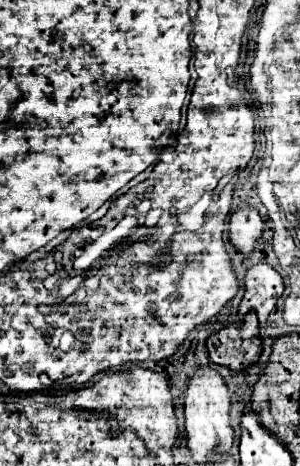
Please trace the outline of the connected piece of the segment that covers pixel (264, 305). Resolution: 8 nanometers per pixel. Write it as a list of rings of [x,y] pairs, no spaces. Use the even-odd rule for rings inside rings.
[[[260,262],[246,272],[244,286],[246,294],[240,302],[238,314],[244,316],[248,312],[256,312],[260,322],[260,336],[264,336],[268,314],[276,308],[276,300],[284,292],[284,282],[274,268],[270,268],[266,262]]]

